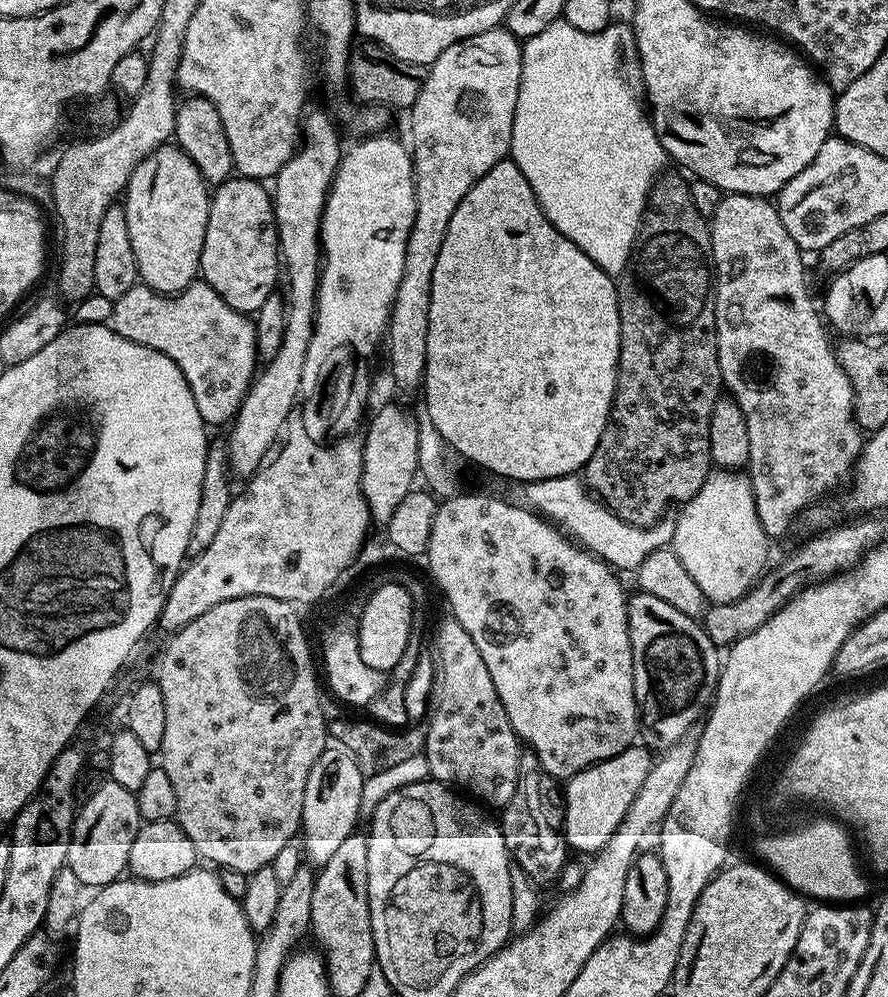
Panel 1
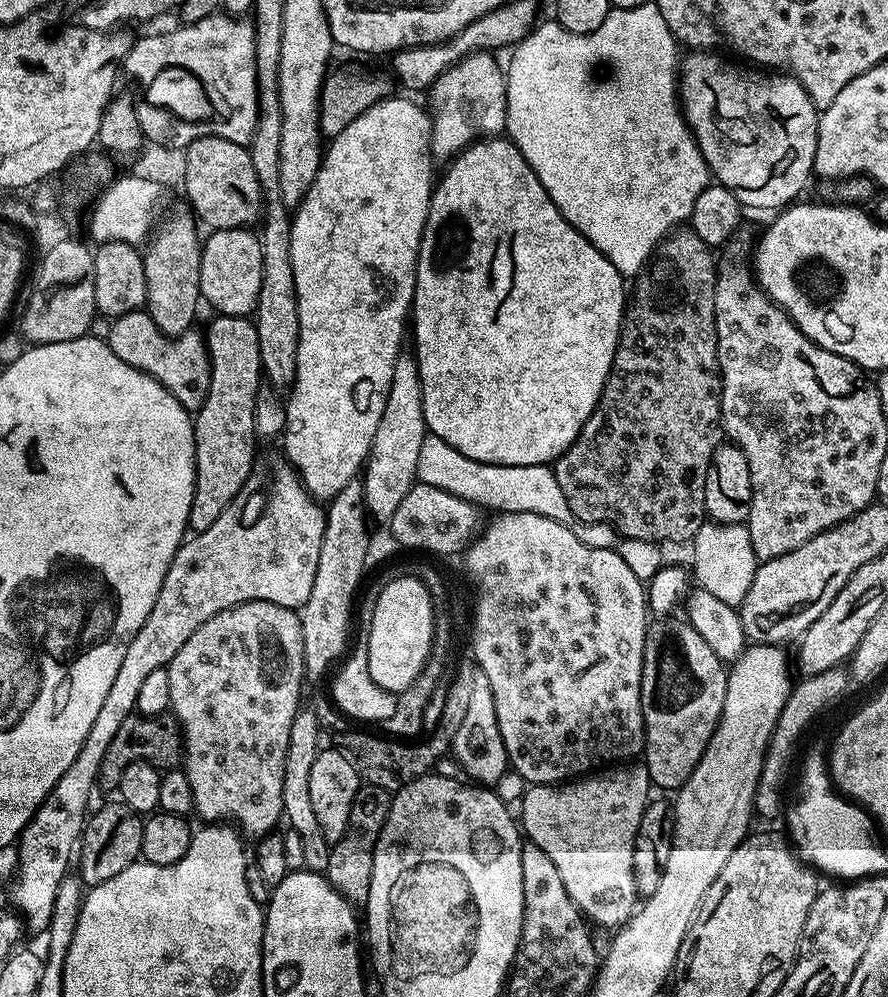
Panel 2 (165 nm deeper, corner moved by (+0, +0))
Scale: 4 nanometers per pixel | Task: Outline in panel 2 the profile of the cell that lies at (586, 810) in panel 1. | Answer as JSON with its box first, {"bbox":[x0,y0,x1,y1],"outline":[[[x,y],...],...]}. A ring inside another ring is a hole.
{"bbox":[518,762,650,929],"outline":[[[632,762],[559,784],[533,784],[520,804],[518,820],[523,835],[546,850],[554,866],[558,866],[558,875],[572,903],[601,929],[619,928],[638,907],[632,873],[634,840],[650,801],[648,788],[648,769],[643,763]]]}

